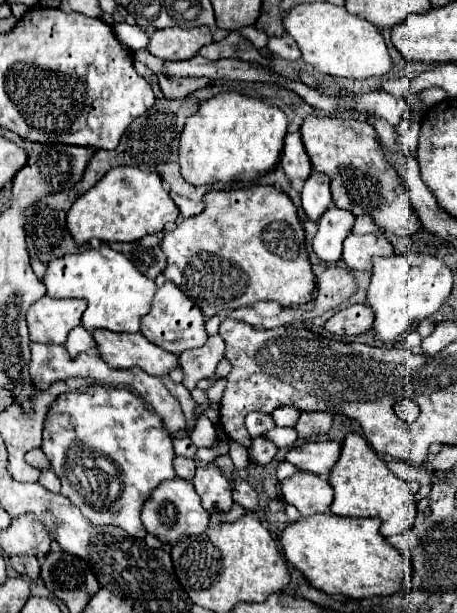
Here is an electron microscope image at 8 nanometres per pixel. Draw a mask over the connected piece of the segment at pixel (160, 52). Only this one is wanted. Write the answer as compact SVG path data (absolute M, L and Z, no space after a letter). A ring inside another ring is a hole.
M207 27L159 29L153 33L147 49L151 51L151 55L155 55L159 59L167 59L167 61L191 59L203 47L203 31L205 29Z

